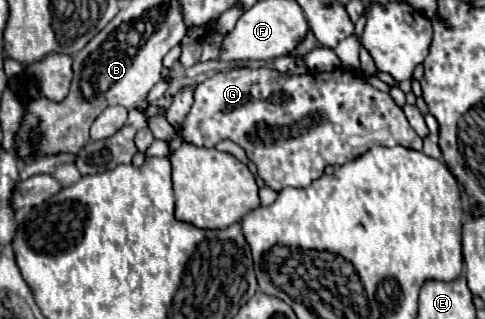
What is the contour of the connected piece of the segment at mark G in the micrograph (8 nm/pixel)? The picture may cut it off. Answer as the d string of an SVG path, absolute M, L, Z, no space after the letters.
M233 68L229 72L219 72L197 84L195 102L179 134L187 142L205 148L213 148L221 140L233 140L247 152L247 158L257 166L257 174L275 192L283 190L283 186L307 188L323 174L325 166L355 160L365 154L371 144L401 144L413 150L423 148L421 138L413 132L403 110L389 94L373 88L363 74L351 70L341 72L341 68L331 72L307 72L303 76L281 74L271 68Z

